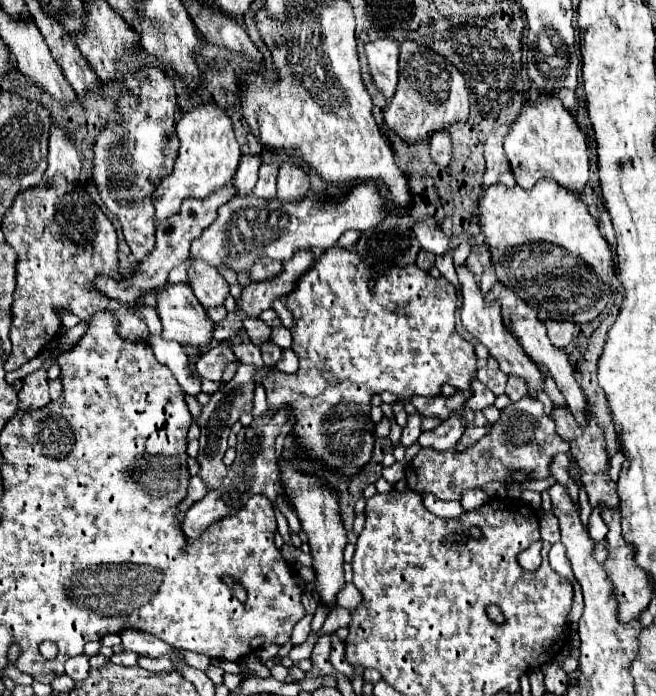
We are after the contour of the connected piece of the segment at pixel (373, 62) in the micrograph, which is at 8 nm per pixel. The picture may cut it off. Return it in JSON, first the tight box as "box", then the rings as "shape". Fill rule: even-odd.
{"box":[366,37,400,99],"shape":[[[388,37],[366,43],[366,55],[368,55],[368,65],[374,85],[384,93],[386,99],[390,99],[396,91],[398,51],[400,51],[400,43]]]}

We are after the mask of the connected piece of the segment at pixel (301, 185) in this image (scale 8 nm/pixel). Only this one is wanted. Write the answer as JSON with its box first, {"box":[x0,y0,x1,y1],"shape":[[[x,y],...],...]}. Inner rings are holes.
{"box":[278,161,310,201],"shape":[[[286,161],[280,165],[280,173],[278,173],[278,197],[280,197],[280,201],[300,199],[308,193],[308,189],[310,189],[310,179],[296,163]]]}

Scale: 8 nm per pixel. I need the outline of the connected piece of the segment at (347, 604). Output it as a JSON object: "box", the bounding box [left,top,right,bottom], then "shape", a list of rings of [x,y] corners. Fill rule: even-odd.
{"box":[338,583,362,611],"shape":[[[346,583],[346,589],[338,595],[338,605],[352,611],[358,607],[360,601],[362,601],[362,595],[360,595],[360,591],[356,591],[354,583]]]}

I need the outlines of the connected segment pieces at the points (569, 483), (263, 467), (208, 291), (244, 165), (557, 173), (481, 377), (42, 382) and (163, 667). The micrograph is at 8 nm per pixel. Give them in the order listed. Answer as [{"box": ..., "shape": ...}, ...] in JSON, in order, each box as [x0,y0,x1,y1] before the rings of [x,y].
[{"box":[550,453,578,501],"shape":[[[558,453],[552,457],[552,463],[550,463],[550,473],[556,477],[558,483],[562,483],[564,487],[568,487],[568,493],[572,495],[572,499],[576,501],[578,499],[578,487],[576,483],[570,479],[568,475],[568,467],[570,467],[570,459],[566,453]]]},{"box":[182,407,292,545],"shape":[[[287,407],[282,408],[280,413],[274,415],[262,415],[252,419],[252,423],[248,427],[242,427],[242,431],[238,433],[238,445],[236,445],[236,461],[232,463],[232,467],[228,469],[228,475],[220,487],[220,491],[210,491],[206,493],[204,499],[200,499],[198,503],[194,503],[190,507],[190,511],[186,513],[186,519],[182,523],[182,531],[186,535],[186,539],[198,539],[212,523],[216,523],[218,519],[224,519],[228,515],[234,515],[236,511],[240,511],[240,507],[252,497],[252,495],[266,495],[270,499],[270,503],[274,505],[276,511],[276,519],[278,519],[278,531],[282,535],[284,542],[292,545],[290,529],[286,523],[286,517],[280,513],[276,499],[278,499],[278,457],[276,457],[276,439],[282,435],[282,427],[288,423],[291,411]]]},{"box":[188,261,228,309],"shape":[[[194,261],[188,267],[188,283],[190,283],[196,299],[206,309],[222,305],[226,295],[228,295],[228,283],[216,271],[216,267],[212,267],[208,263]]]},{"box":[234,155,260,195],"shape":[[[242,155],[242,161],[238,165],[238,171],[234,175],[234,187],[238,189],[240,195],[250,195],[252,187],[258,181],[258,167],[260,159],[252,155]]]},{"box":[504,93,590,191],"shape":[[[538,93],[534,103],[526,103],[516,121],[510,125],[510,131],[504,137],[504,145],[516,183],[526,190],[544,177],[550,177],[562,187],[574,191],[582,191],[588,183],[590,159],[586,137],[556,95]]]},{"box":[476,357,508,395],"shape":[[[490,357],[490,359],[488,359],[486,367],[478,369],[476,377],[478,377],[478,381],[482,381],[486,387],[490,387],[490,389],[492,389],[496,395],[502,395],[502,393],[504,393],[504,387],[506,387],[508,375],[500,371],[498,361],[496,361],[494,357]]]},{"box":[18,367,50,411],"shape":[[[42,367],[22,381],[22,389],[18,393],[18,409],[20,411],[32,411],[40,409],[50,403],[50,393],[48,393],[48,371]]]},{"box":[138,655,176,673],"shape":[[[162,655],[158,659],[152,659],[152,657],[140,657],[138,659],[138,665],[146,671],[152,671],[152,673],[170,673],[170,671],[176,671],[176,665],[172,663],[172,659],[168,655]]]}]

